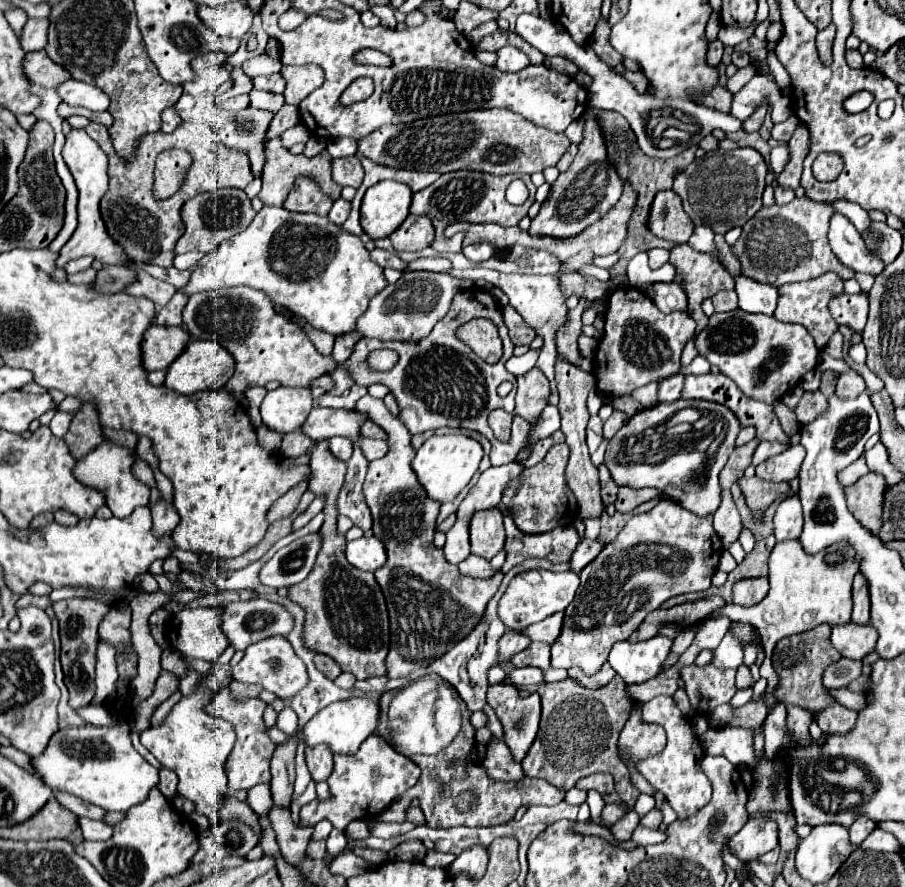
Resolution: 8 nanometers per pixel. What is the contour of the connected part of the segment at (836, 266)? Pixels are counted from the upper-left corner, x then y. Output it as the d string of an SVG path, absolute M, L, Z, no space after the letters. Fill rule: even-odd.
M806 196L794 198L786 206L762 208L750 222L742 226L740 240L732 246L734 254L742 264L742 272L750 278L780 286L788 282L802 282L816 278L828 270L836 272L842 280L852 278L854 270L842 266L828 246L828 220L832 216L832 206L824 202L814 202Z

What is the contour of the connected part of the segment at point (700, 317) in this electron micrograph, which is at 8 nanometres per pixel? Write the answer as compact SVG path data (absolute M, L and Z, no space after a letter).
M680 244L670 250L670 264L678 268L676 280L684 282L688 312L696 320L698 330L702 330L708 324L708 316L704 316L700 308L702 300L712 298L720 290L732 290L734 280L716 260L692 250L688 244Z

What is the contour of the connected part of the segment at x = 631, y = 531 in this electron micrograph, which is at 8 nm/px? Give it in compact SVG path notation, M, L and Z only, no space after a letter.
M668 498L660 500L650 512L632 516L616 540L606 544L602 554L598 554L598 558L594 558L594 562L590 562L590 566L580 572L578 594L564 610L562 632L552 644L552 668L570 670L572 666L578 666L588 676L596 674L608 660L608 652L614 642L626 640L638 628L638 624L664 600L686 592L708 590L722 550L722 540L712 526L712 516L690 514L690 510L678 506L678 502L668 502Z

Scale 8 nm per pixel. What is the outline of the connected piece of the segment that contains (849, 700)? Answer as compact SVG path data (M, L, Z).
M838 688L832 692L834 698L840 700L840 704L844 704L846 708L852 708L854 712L860 712L864 708L864 696L850 692L848 688Z

